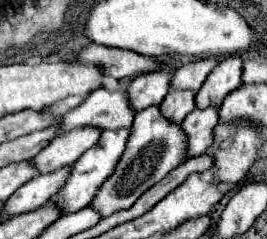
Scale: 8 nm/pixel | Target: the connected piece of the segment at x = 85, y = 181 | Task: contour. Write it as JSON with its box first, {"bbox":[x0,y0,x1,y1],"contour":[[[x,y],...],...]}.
{"bbox":[51,128,129,214],"contour":[[[123,128],[123,130],[117,130],[117,132],[111,132],[111,130],[105,130],[101,132],[99,136],[99,144],[95,144],[95,148],[89,148],[73,166],[71,166],[71,172],[63,184],[63,188],[59,188],[59,192],[51,198],[51,202],[63,212],[63,214],[71,214],[71,212],[77,212],[79,208],[85,208],[91,198],[95,196],[95,192],[99,190],[99,186],[107,180],[107,176],[111,176],[111,172],[115,170],[115,164],[119,162],[123,150],[125,150],[125,144],[127,144],[127,136],[129,136],[129,128]]]}

